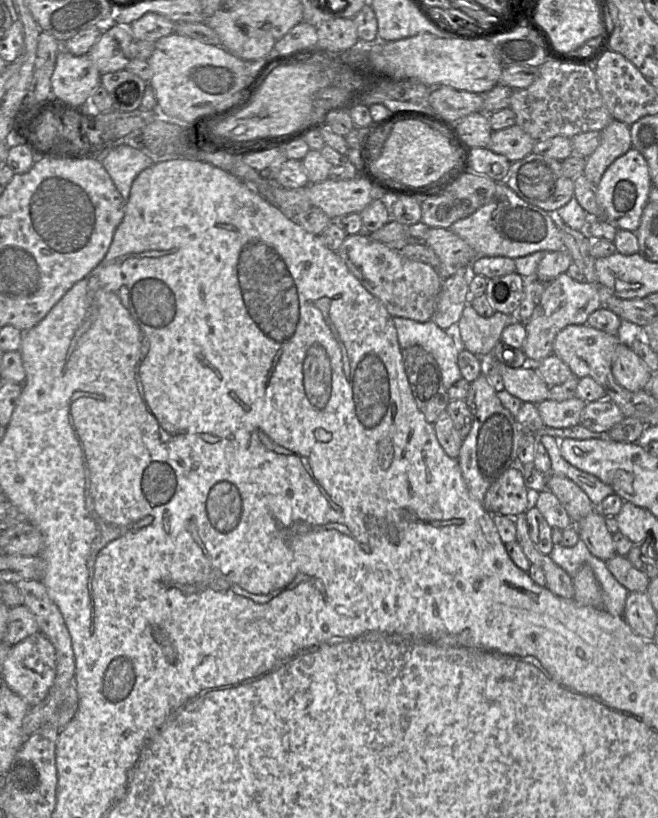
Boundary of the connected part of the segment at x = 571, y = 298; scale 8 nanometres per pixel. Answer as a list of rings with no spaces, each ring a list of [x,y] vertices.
[[[562,273],[545,285],[539,304],[530,319],[524,323],[526,339],[523,351],[529,364],[536,364],[553,353],[557,334],[568,325],[585,324],[595,310],[602,307],[598,285],[586,281],[578,282],[567,273]]]

